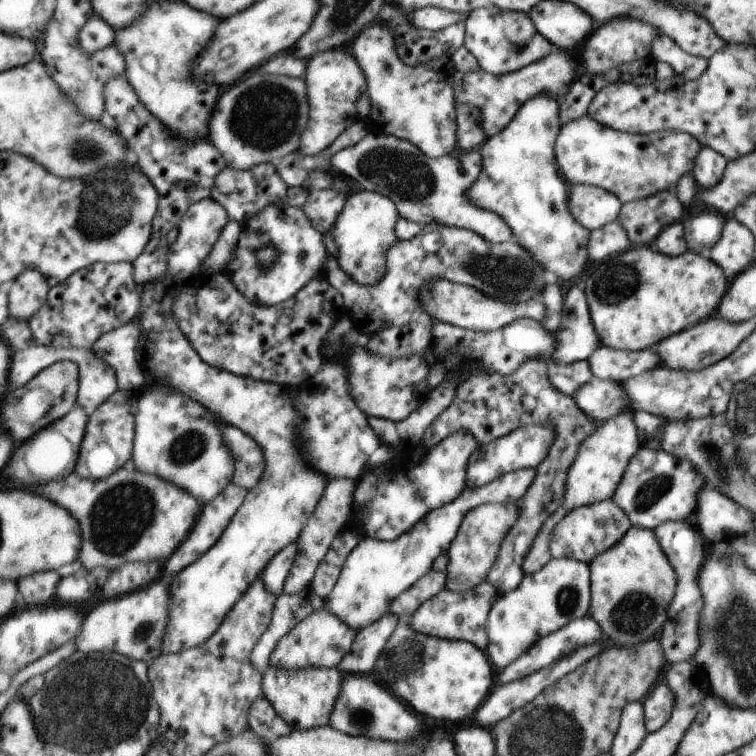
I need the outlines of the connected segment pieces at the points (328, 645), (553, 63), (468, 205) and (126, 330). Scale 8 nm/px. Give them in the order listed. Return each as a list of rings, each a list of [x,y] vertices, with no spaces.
[[[324,606],[300,620],[273,647],[268,666],[275,669],[301,670],[307,667],[333,669],[347,653],[355,638],[355,632],[339,622]]]
[[[553,48],[553,52],[544,58],[545,60],[536,60],[515,72],[501,75],[493,75],[481,69],[467,73],[456,71],[451,84],[455,88],[453,89],[454,104],[475,106],[479,110],[479,126],[481,126],[483,138],[496,135],[515,118],[519,108],[529,99],[541,95],[556,100],[557,96],[563,96],[571,89],[579,66],[569,58],[569,54]]]
[[[372,128],[359,142],[345,147],[330,157],[334,174],[351,178],[363,191],[380,193],[393,201],[403,217],[417,224],[438,223],[455,228],[469,229],[483,237],[488,244],[501,244],[513,240],[512,229],[504,218],[493,210],[477,208],[469,200],[475,178],[481,172],[480,153],[477,149],[459,154],[429,158],[409,141],[392,134],[379,133]]]
[[[133,319],[126,325],[104,334],[93,346],[95,354],[116,369],[120,389],[138,392],[146,384],[145,370],[138,363],[142,326]]]

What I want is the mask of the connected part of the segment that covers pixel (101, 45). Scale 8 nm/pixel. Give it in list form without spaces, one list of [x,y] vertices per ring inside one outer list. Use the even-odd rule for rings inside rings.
[[[99,15],[91,17],[80,32],[80,47],[86,53],[95,54],[107,47],[113,47],[116,30]]]

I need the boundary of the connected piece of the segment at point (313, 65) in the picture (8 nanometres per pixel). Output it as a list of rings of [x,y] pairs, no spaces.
[[[343,48],[329,49],[305,62],[303,80],[307,88],[308,121],[297,151],[311,156],[329,147],[351,123],[358,120],[356,104],[363,95],[366,96],[367,77],[351,52],[345,52]]]

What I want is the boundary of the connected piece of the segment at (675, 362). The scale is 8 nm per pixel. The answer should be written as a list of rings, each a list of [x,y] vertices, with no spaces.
[[[714,314],[700,320],[693,328],[679,332],[677,336],[669,336],[669,340],[661,340],[661,344],[655,344],[656,352],[660,356],[659,367],[695,371],[719,362],[731,355],[751,335],[751,332],[743,332],[743,323],[730,322]]]

